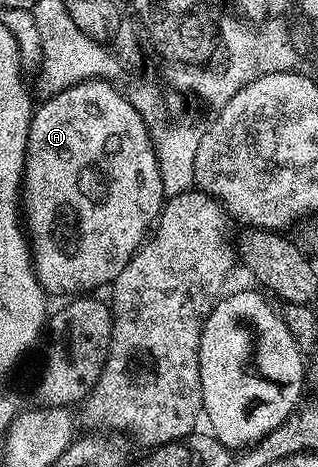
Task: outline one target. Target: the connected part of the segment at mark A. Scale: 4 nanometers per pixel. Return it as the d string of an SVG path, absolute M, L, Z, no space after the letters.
M90 78L84 82L73 84L61 92L44 97L43 103L34 107L29 124L29 136L25 148L25 164L23 165L23 189L21 191L21 218L25 223L25 233L31 247L31 264L39 281L39 287L48 295L67 294L63 296L79 296L84 292L95 292L98 286L110 287L121 268L129 264L139 245L148 237L153 223L163 209L165 195L161 184L161 172L157 168L157 156L151 143L151 131L147 129L141 112L132 104L130 97L123 94L110 81L102 78Z

